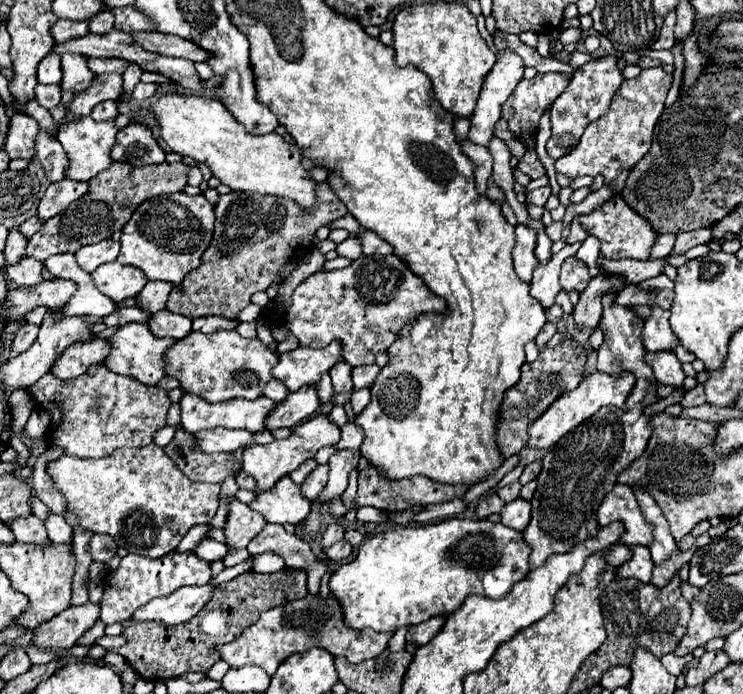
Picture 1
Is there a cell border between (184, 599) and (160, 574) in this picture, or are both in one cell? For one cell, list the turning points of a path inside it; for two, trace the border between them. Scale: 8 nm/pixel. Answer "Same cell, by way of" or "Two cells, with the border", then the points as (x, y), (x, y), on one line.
Two cells, with the border (130, 621), (133, 614), (140, 607), (143, 607), (147, 602), (155, 598), (170, 596), (173, 592), (187, 586), (204, 586), (209, 583)

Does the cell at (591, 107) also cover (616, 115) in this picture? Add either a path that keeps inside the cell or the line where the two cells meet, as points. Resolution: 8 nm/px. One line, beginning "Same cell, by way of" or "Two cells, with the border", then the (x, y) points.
Two cells, with the border (556, 161), (570, 154), (571, 150), (579, 144), (585, 128), (607, 113), (624, 79)

